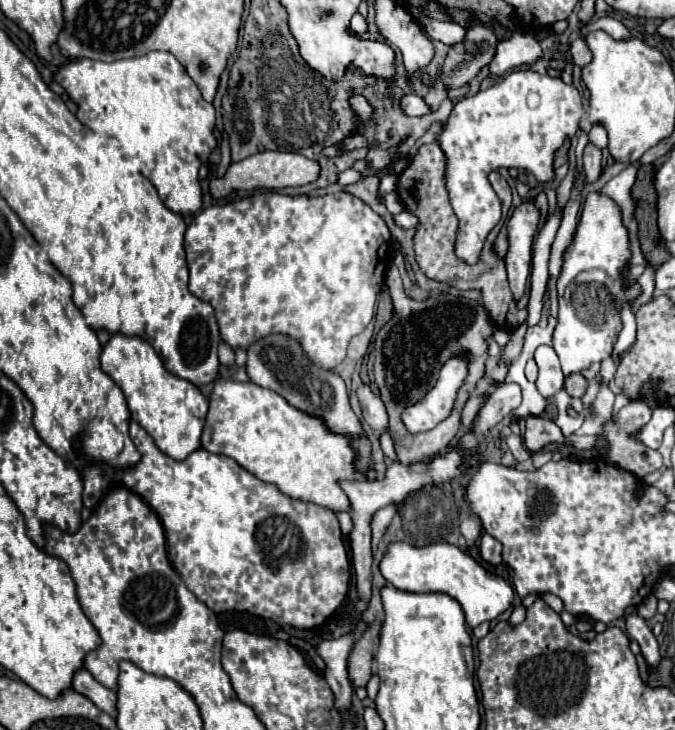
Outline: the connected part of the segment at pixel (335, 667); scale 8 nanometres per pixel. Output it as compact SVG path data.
M347 633L339 639L325 641L317 645L317 653L325 661L325 681L329 683L331 691L335 693L335 705L339 709L351 707L351 681L347 675L347 657L353 649L355 633Z

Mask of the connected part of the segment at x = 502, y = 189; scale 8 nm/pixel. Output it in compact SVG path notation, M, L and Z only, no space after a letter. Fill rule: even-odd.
M493 171L493 173L489 173L489 183L491 183L491 187L495 189L497 197L501 199L503 215L507 215L507 211L509 211L509 207L511 207L511 189L509 189L507 181L505 181L497 171Z

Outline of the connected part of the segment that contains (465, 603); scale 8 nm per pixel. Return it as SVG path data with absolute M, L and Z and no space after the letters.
M395 541L387 547L379 571L385 581L401 591L409 593L447 593L463 607L465 621L469 627L477 627L483 621L495 619L499 613L511 607L513 603L513 587L483 569L475 559L471 559L465 551L449 543L431 543L427 547L413 547L403 541Z

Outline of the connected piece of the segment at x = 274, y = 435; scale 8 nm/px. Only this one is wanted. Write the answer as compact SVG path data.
M219 379L215 383L211 399L209 399L209 413L207 413L201 445L209 453L219 453L219 455L227 455L227 457L235 459L243 469L247 469L261 481L275 485L283 495L287 495L291 499L301 499L301 501L321 505L333 513L349 511L349 507L351 507L339 481L363 479L363 475L355 467L357 453L351 445L349 435L331 433L321 417L295 409L279 393L275 393L271 389L263 389L251 381L237 383L231 379Z

